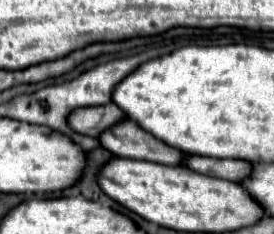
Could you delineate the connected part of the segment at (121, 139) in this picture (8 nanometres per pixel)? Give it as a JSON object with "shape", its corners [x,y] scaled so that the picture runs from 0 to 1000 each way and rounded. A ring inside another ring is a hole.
{"shape":[[[474,509],[416,534],[401,560],[380,560],[365,611],[416,662],[460,679],[518,679],[591,705],[672,705],[679,679],[672,645],[606,620]]]}

